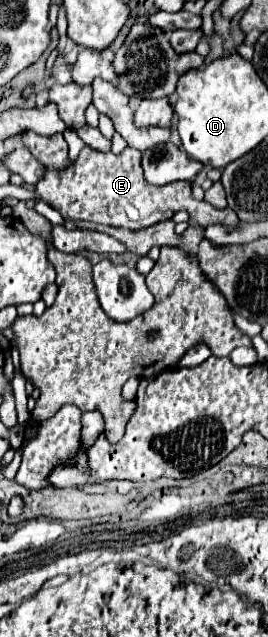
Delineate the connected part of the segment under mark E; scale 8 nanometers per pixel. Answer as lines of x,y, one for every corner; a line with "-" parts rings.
24,133
20,137
24,145
30,147
32,155
42,161
46,167
46,175
36,185
36,193
42,201
54,205
66,219
76,221
94,221
112,227
124,229
144,229
154,225
156,221
164,221
172,217
176,211
188,211
192,219
196,219
202,227
208,225
236,225
238,217
232,209
216,209
206,201
198,201
192,197
192,189
188,189
188,181
174,181
172,185
156,187
148,185
140,167
140,151
126,147
120,155
112,153
96,153
92,149
82,149
78,161
68,165
68,145
64,137
58,133
56,137
40,137
36,133

